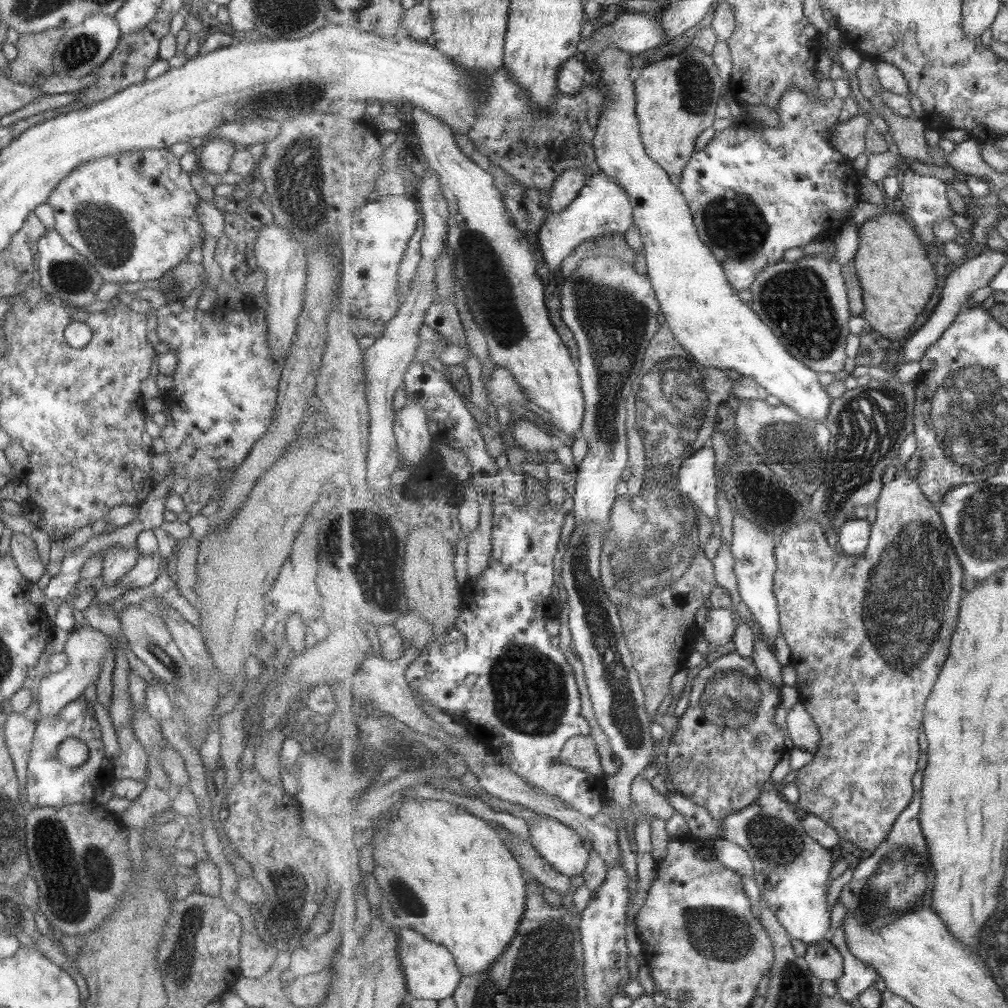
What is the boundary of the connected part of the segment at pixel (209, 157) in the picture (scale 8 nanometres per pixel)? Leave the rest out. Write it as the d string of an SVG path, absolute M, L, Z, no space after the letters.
M221 138L207 139L196 150L198 163L203 170L213 174L226 174L229 171L229 161L235 152L233 142Z

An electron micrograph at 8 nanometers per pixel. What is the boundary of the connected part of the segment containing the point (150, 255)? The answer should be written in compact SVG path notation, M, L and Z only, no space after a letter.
M144 148L138 151L119 151L115 154L102 156L98 159L88 160L84 163L77 163L66 175L61 179L55 188L48 194L46 203L52 208L54 218L54 229L59 233L59 237L63 238L66 244L69 244L75 251L82 254L94 267L95 270L104 278L106 282L146 282L147 280L157 280L161 278L169 268L177 266L181 261L185 261L187 253L195 246L201 245L203 238L199 232L200 227L197 213L195 212L198 204L198 196L189 183L188 172L183 172L170 149L162 148Z

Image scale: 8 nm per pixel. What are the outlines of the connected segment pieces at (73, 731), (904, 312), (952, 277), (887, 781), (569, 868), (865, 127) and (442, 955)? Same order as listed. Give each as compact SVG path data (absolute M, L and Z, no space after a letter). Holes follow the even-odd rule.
M76 698L66 702L65 706L53 718L37 718L34 722L34 735L30 753L26 762L26 800L31 807L60 807L71 803L84 803L93 800L93 793L99 786L110 784L113 779L112 765L105 758L99 732L99 725L94 716L85 710L92 704L85 699ZM66 738L76 738L87 747L87 758L83 764L70 767L59 759L57 749Z
M883 212L880 215L869 217L859 228L860 245L853 260L856 273L864 290L865 312L862 314L864 320L880 332L886 339L899 340L905 338L909 328L915 324L919 314L925 310L927 302L931 300L931 294L937 288L937 272L927 258L927 248L917 232L913 230L903 214L897 212Z
M987 246L982 249L980 255L977 255L966 262L961 261L955 270L947 276L940 301L934 308L933 314L931 314L922 327L907 340L903 348L903 353L901 353L901 362L919 363L926 355L926 352L932 350L934 344L939 342L943 334L951 328L951 325L955 322L958 314L963 310L966 310L967 302L969 302L969 298L975 294L975 290L989 286L993 274L1001 272L1001 269L1005 264L1007 264L1007 252L1000 249L994 250Z
M906 464L897 465L897 476L884 486L884 491L878 501L878 519L872 525L872 537L868 550L863 555L855 557L847 554L838 555L837 548L829 547L825 541L825 528L813 522L801 522L799 526L783 533L776 546L778 568L775 573L774 593L778 598L780 608L781 633L788 646L793 650L792 666L799 670L799 700L806 706L809 715L817 723L821 733L819 750L814 752L813 760L798 770L794 784L798 789L799 800L795 806L821 817L829 826L836 828L843 840L848 840L857 848L875 852L881 844L887 841L898 816L915 799L913 776L919 764L919 726L924 724L924 713L929 695L937 684L940 672L949 658L949 648L958 627L962 597L965 595L965 568L960 557L947 536L944 519L938 513L937 507L924 495L918 480L911 477Z
M547 815L532 817L527 824L532 845L560 873L577 876L587 868L590 850L574 828Z
M863 112L832 126L831 141L839 152L849 158L857 158L866 152L866 134L870 130L871 115Z
M406 925L399 929L399 938L400 961L405 970L409 996L421 1000L443 1000L449 996L453 997L463 978L453 954L444 945L428 940L423 934Z

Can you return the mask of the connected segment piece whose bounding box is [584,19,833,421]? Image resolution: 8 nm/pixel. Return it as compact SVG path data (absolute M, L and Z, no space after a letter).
M598 20L591 21L594 31L586 38L584 51L587 58L600 66L601 78L604 80L605 100L607 100L594 140L597 162L600 164L601 172L618 180L631 197L635 225L641 229L645 244L647 275L656 289L666 324L683 348L701 364L713 370L735 370L743 376L753 377L771 395L780 399L782 404L794 408L801 416L825 421L833 400L832 396L829 396L828 389L819 382L819 373L816 369L809 368L804 361L794 357L781 342L777 333L773 332L773 329L757 314L756 309L743 303L739 298L738 290L728 279L724 265L716 257L716 253L701 240L694 214L684 192L681 192L680 185L677 185L670 174L646 151L640 131L640 120L637 116L636 89L631 77L631 55L633 54L608 46L606 42L594 42L595 34L603 32L603 28L608 27L605 25L599 27Z

